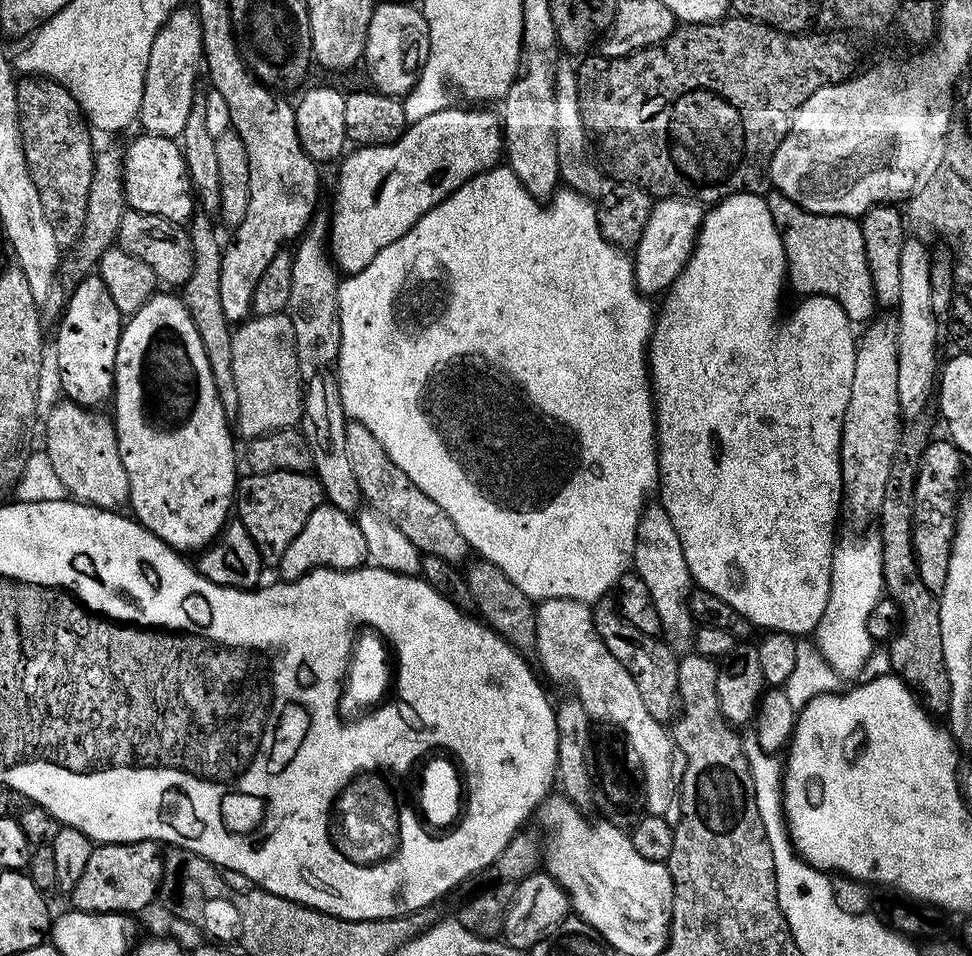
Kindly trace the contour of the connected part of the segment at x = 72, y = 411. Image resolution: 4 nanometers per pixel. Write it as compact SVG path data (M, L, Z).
M60 398L48 412L42 448L48 453L50 466L54 466L65 493L71 499L81 504L92 504L96 508L120 510L128 504L126 466L122 466L122 458L118 454L116 425L102 413L95 408L84 408L70 399Z

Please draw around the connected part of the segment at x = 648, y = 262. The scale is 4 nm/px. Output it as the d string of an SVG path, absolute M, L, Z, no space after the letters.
M665 196L653 203L650 222L646 222L646 230L642 230L642 238L636 243L632 260L636 286L645 296L652 298L655 292L667 293L672 283L679 278L696 245L696 235L700 232L705 211L705 205L700 201L687 200L681 196Z

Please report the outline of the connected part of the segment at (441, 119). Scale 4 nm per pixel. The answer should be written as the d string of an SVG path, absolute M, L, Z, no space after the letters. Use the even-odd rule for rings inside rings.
M451 106L438 110L436 114L429 114L421 121L409 123L399 140L394 143L357 147L352 150L356 152L349 151L339 161L340 173L336 176L336 197L332 200L326 244L341 273L361 272L366 266L370 266L378 250L390 246L390 242L398 242L398 238L410 231L435 204L443 202L472 176L501 163L504 134L499 115L495 111L487 112L489 109L484 106L466 107L470 108Z

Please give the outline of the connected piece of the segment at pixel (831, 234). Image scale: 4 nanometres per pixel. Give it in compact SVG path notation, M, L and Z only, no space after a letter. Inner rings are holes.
M775 190L769 191L766 199L782 238L790 288L804 296L834 298L853 325L867 325L877 315L878 305L874 282L870 282L870 266L866 266L866 245L862 242L859 219L807 212L798 202Z

